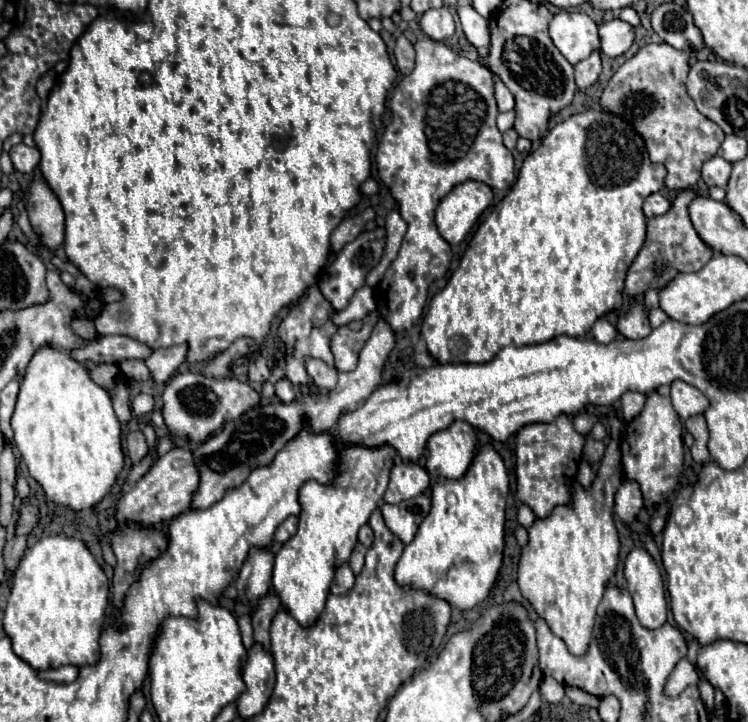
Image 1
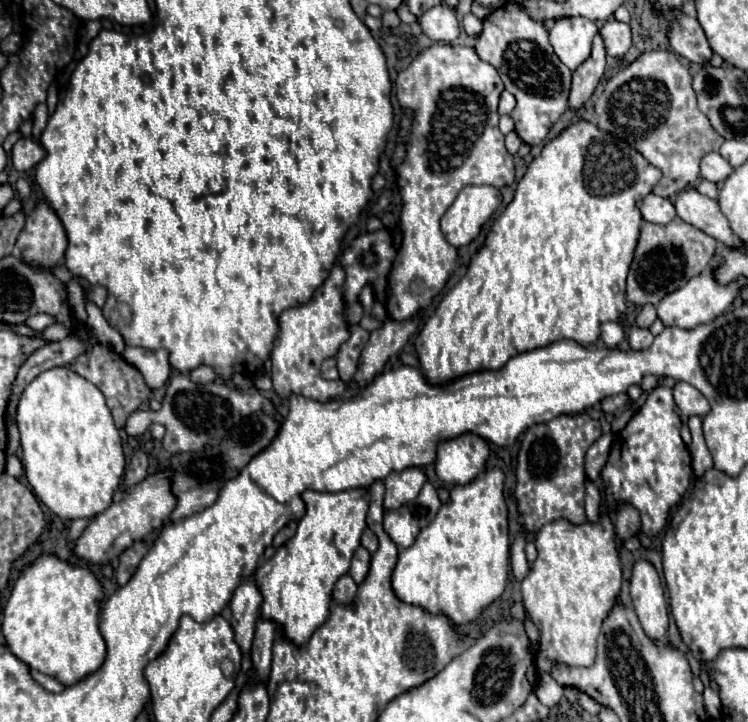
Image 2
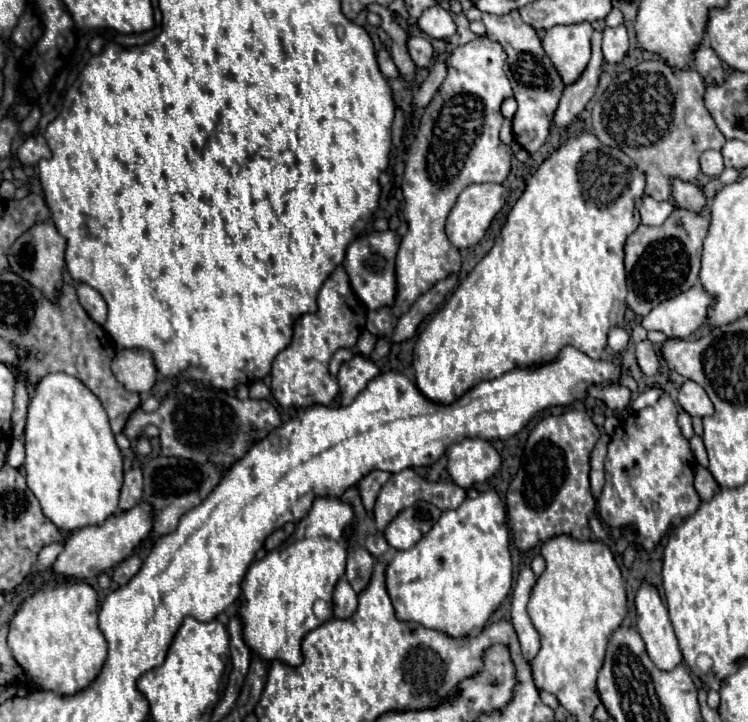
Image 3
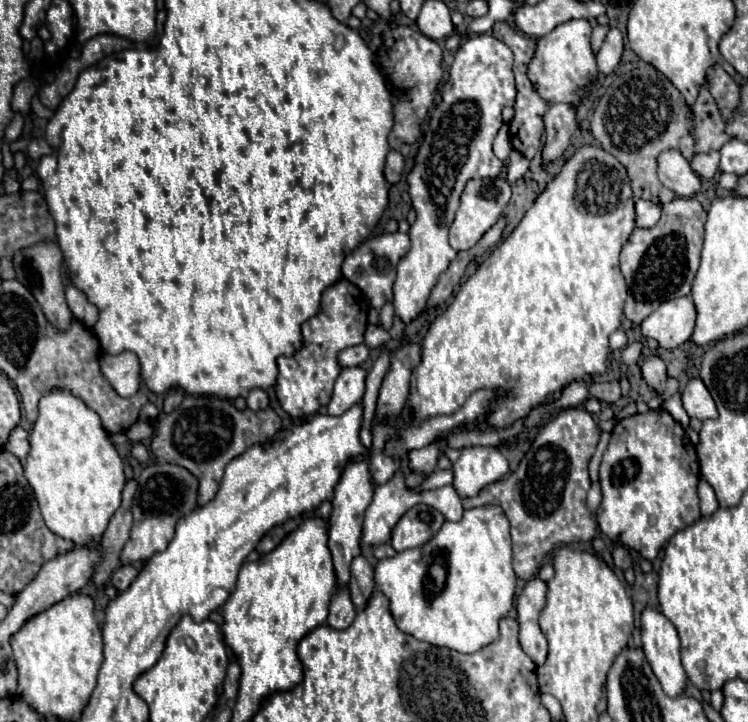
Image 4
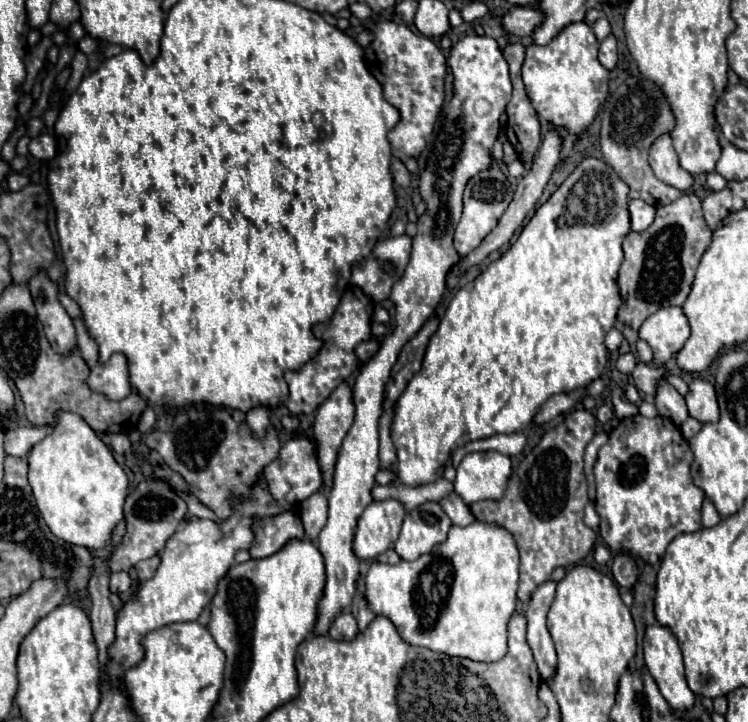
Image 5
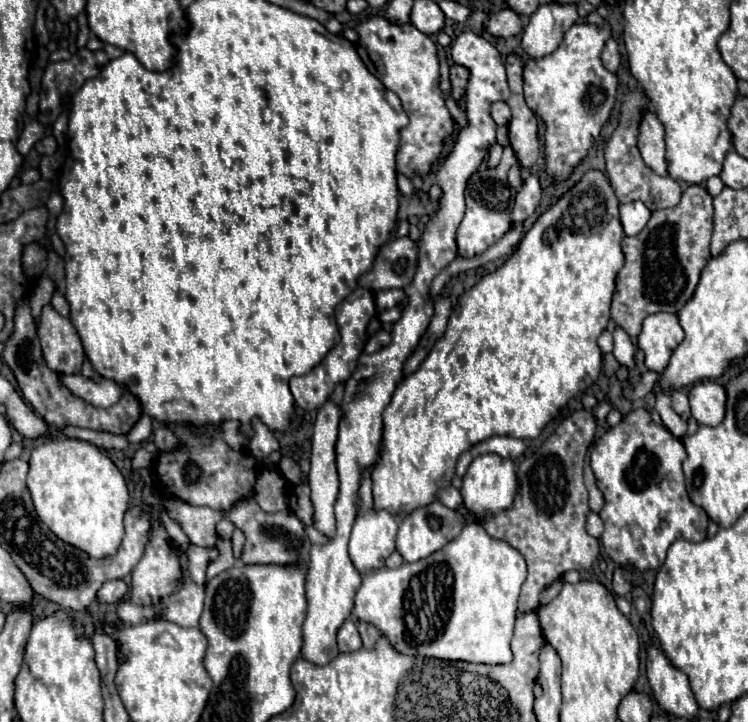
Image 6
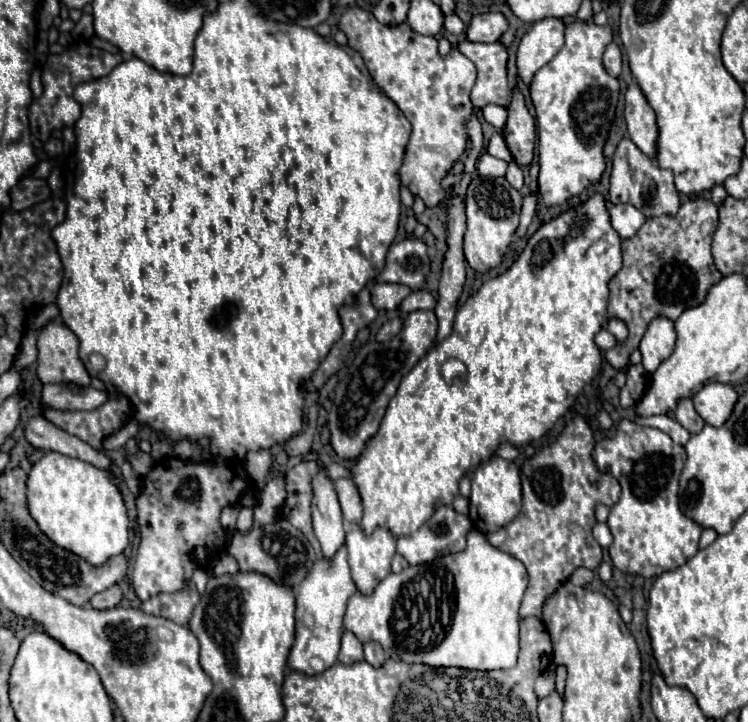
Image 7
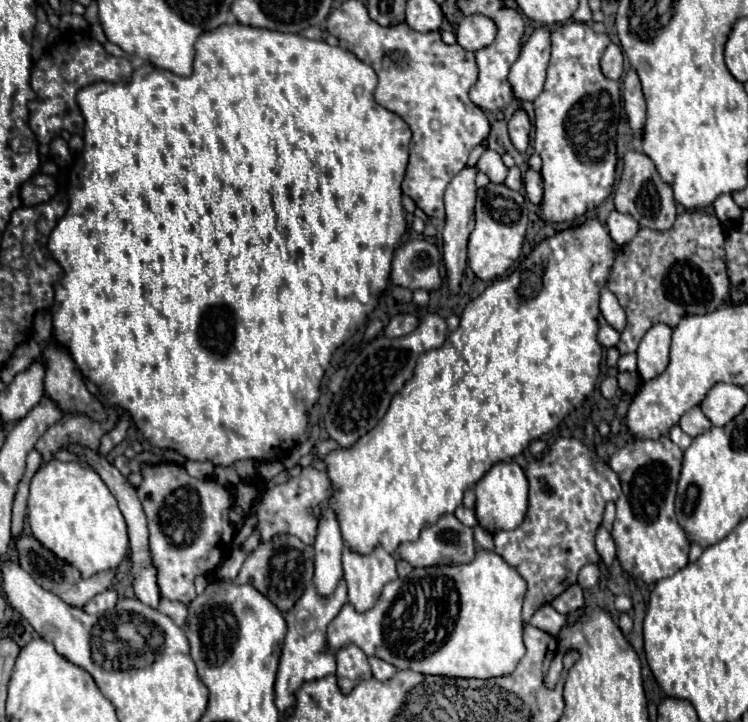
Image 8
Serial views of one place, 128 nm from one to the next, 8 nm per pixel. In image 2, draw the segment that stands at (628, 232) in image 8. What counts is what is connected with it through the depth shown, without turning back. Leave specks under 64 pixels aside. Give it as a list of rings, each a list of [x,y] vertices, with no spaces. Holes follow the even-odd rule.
[[[648,194],[644,198],[640,212],[642,212],[642,218],[652,224],[668,224],[668,222],[672,222],[672,218],[676,218],[674,204],[656,194]]]

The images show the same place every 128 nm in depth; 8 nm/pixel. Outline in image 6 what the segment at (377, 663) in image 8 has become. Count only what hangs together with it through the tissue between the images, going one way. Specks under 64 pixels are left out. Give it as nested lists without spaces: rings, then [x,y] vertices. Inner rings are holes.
[[[358,624],[358,632],[362,636],[362,644],[366,650],[372,650],[380,638],[380,632],[376,628],[372,628],[370,624]]]

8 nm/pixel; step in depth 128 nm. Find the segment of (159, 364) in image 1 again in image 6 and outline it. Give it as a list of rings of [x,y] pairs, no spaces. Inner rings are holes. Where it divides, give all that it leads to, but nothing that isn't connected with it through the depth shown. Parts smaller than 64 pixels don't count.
[[[82,374],[62,376],[60,382],[76,398],[82,398],[84,402],[88,402],[96,408],[108,408],[108,406],[116,404],[120,400],[120,392],[122,392],[122,388],[114,380],[106,380],[106,378],[90,380],[90,378],[84,378]]]

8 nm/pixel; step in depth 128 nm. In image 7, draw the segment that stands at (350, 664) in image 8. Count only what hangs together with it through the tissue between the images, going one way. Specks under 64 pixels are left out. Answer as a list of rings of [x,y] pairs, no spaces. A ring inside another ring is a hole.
[[[344,632],[342,648],[340,648],[340,654],[338,654],[338,662],[354,664],[354,662],[362,662],[362,660],[364,660],[362,642],[356,636],[352,636],[352,632]]]

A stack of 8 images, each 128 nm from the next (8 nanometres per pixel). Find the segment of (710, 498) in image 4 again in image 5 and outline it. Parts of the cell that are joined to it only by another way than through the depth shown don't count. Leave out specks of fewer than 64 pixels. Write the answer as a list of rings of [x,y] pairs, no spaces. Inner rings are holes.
[[[706,500],[704,506],[702,506],[702,524],[704,524],[706,528],[712,528],[712,526],[716,526],[720,520],[722,520],[722,518],[718,516],[716,508],[710,504],[710,500]]]

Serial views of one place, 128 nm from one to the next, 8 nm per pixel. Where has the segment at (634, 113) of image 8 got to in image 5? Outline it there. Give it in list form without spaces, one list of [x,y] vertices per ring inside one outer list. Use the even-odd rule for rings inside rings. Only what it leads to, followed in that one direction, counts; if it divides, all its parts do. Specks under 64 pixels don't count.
[[[662,134],[652,142],[652,146],[648,150],[648,162],[650,162],[650,168],[654,170],[656,178],[678,188],[680,192],[690,190],[692,176],[680,168],[678,154],[672,148],[672,140],[668,134]]]

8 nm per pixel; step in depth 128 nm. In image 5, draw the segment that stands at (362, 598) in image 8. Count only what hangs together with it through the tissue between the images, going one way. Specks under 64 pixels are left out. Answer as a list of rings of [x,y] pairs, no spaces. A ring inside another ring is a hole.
[[[398,500],[368,504],[354,534],[354,554],[360,560],[376,560],[388,548],[394,548],[402,520],[404,506]]]

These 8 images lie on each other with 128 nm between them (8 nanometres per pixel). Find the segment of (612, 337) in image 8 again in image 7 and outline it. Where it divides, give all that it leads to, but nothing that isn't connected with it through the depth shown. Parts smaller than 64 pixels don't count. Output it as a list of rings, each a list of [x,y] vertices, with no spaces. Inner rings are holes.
[[[600,330],[596,334],[596,344],[598,344],[600,350],[608,350],[608,348],[612,348],[616,344],[616,338],[608,330]]]

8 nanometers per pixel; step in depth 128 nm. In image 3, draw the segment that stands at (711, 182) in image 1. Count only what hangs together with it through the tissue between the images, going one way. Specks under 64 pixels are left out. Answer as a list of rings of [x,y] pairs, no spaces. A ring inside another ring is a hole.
[[[706,150],[702,156],[700,156],[700,168],[706,176],[710,178],[716,178],[722,170],[724,170],[724,162],[722,162],[722,154],[716,152],[716,150]]]

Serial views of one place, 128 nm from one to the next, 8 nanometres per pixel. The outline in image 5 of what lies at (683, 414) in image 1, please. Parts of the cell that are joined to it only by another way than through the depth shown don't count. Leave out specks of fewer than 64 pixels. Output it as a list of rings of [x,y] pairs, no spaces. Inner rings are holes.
[[[694,378],[690,382],[690,392],[686,394],[686,404],[688,404],[690,416],[702,424],[716,422],[720,418],[716,390],[714,390],[714,384],[710,384],[708,380]]]

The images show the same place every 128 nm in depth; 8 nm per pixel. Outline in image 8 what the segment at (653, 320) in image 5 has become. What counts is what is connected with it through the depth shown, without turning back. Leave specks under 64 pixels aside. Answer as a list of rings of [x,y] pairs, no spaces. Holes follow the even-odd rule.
[[[656,324],[644,334],[644,338],[636,350],[638,374],[644,382],[660,376],[666,370],[668,360],[670,360],[670,356],[668,356],[670,338],[672,338],[672,330],[666,324]]]

